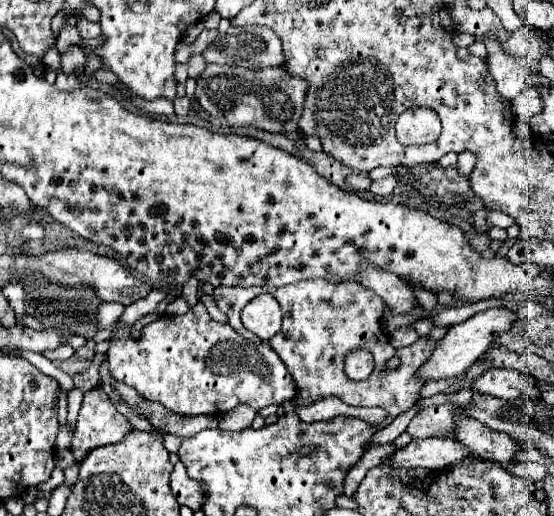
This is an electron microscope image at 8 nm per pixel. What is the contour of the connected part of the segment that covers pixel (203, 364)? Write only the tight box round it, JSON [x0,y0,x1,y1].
[107,303,297,415]

